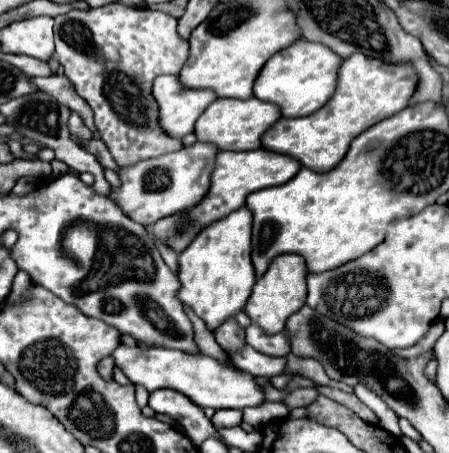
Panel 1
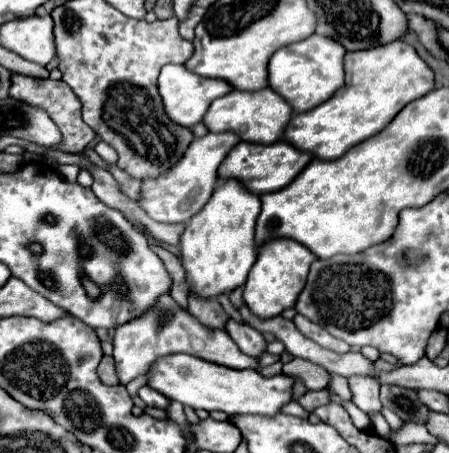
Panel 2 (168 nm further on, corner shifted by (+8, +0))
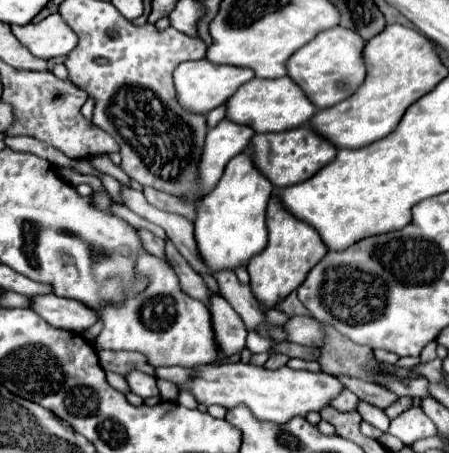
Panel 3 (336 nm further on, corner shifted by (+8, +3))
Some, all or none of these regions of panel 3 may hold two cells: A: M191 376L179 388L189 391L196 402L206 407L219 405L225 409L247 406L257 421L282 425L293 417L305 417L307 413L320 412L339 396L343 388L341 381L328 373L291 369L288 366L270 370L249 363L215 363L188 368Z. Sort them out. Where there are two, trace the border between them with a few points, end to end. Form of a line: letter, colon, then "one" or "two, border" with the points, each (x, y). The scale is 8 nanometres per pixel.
A: one

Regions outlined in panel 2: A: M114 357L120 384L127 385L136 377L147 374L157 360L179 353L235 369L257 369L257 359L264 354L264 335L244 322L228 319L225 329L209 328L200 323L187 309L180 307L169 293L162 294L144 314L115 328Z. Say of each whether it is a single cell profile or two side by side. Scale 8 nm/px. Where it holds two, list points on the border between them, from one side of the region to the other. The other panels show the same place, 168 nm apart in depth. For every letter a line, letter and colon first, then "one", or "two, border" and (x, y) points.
A: two, border (225, 329), (229, 337), (243, 353), (256, 359)

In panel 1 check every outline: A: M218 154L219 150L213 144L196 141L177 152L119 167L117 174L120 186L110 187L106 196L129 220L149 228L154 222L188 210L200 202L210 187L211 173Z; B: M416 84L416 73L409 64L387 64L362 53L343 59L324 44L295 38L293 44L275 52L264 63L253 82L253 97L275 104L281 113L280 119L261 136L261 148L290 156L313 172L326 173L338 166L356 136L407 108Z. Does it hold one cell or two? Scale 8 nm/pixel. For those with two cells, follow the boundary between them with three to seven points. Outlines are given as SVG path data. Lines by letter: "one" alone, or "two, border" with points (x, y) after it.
A: one
B: two, border (343, 59), (336, 70), (334, 91), (318, 109), (303, 116), (281, 117)

